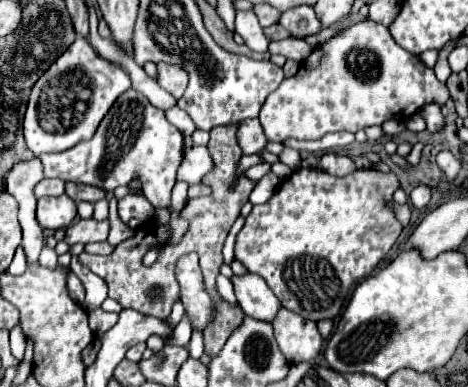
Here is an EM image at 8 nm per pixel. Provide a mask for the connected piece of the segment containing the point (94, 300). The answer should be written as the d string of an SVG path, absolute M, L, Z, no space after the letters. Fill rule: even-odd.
M77 256L71 258L71 270L79 276L79 280L83 282L83 286L85 286L85 290L87 290L87 296L85 296L85 300L83 300L83 308L85 308L87 312L99 308L101 302L107 298L105 280L99 278L97 274L93 274L89 268L81 266L81 264L77 262Z

